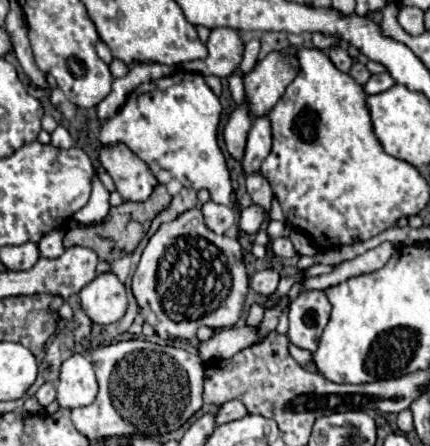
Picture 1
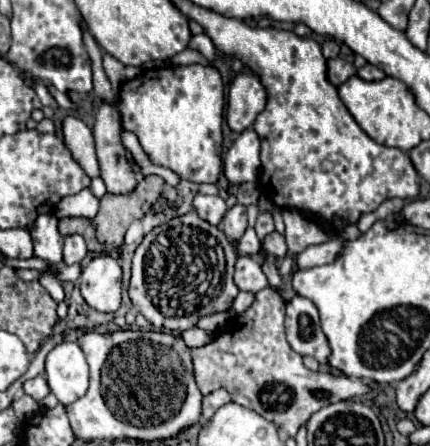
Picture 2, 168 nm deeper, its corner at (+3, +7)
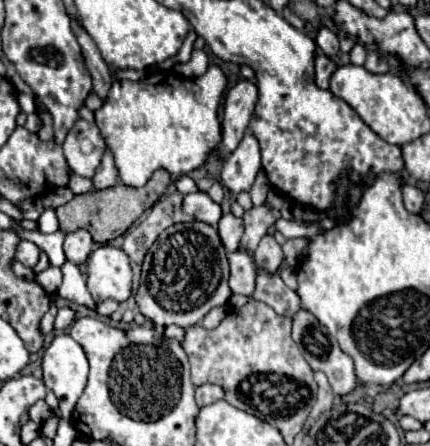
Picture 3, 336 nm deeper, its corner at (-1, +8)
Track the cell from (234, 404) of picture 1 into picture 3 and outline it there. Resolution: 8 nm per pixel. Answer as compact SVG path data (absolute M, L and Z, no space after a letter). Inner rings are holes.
M202 384L196 388L196 404L198 406L206 406L206 404L212 404L222 398L224 398L224 392L218 384Z

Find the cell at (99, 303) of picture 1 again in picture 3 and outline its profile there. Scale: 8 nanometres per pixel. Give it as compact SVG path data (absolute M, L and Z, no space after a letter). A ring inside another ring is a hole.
M110 244L96 248L90 254L86 274L88 274L88 292L92 294L92 298L96 302L104 302L108 298L114 298L118 302L126 302L132 294L132 266L130 266L130 260L122 248L116 248Z

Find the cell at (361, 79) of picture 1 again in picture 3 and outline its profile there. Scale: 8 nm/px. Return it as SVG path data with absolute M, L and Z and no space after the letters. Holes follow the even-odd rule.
M318 52L318 54L316 54L316 58L314 58L314 82L316 82L316 86L318 86L318 88L328 90L330 76L332 76L334 68L336 68L334 60L330 60L330 58L328 58L328 56L324 56L322 52Z

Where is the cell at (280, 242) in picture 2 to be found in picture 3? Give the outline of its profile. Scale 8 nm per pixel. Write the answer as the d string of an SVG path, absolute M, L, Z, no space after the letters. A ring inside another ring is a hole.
M266 234L254 252L254 264L258 266L258 270L266 270L266 272L274 274L280 268L282 260L284 260L284 256L282 256L280 244L270 234Z

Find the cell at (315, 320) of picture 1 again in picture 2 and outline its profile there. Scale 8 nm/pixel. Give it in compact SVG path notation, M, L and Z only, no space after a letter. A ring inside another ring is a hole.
M296 295L286 301L286 339L296 353L312 355L320 363L326 363L330 355L328 341L320 329L318 309L306 297Z

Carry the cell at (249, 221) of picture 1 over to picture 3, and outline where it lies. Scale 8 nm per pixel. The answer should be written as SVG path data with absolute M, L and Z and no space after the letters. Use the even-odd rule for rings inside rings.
M224 214L224 216L220 218L218 236L220 236L220 240L222 240L226 252L238 250L242 232L244 232L244 226L242 226L242 220L240 220L240 218L236 218L236 216L232 216L232 214Z

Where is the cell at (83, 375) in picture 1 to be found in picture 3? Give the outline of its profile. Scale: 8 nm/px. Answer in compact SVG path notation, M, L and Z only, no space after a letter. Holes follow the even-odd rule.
M58 334L54 336L54 340L50 342L50 346L44 350L44 356L42 356L42 380L46 384L46 388L50 388L60 406L58 406L58 412L60 412L60 418L64 420L70 420L70 414L78 402L78 396L82 394L82 388L86 386L86 380L88 380L88 360L86 360L86 354L82 350L82 346L68 334Z

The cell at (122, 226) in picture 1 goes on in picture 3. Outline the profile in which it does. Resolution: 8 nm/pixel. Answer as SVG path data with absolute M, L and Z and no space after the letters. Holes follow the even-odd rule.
M160 168L160 170L154 172L154 176L142 188L132 188L132 186L116 184L116 186L110 186L106 190L78 194L68 204L56 208L60 230L68 234L68 232L84 228L84 230L88 230L92 234L94 242L106 244L106 242L118 238L120 234L124 234L142 216L142 212L148 208L148 198L160 198L166 192L170 182L172 182L170 172Z

